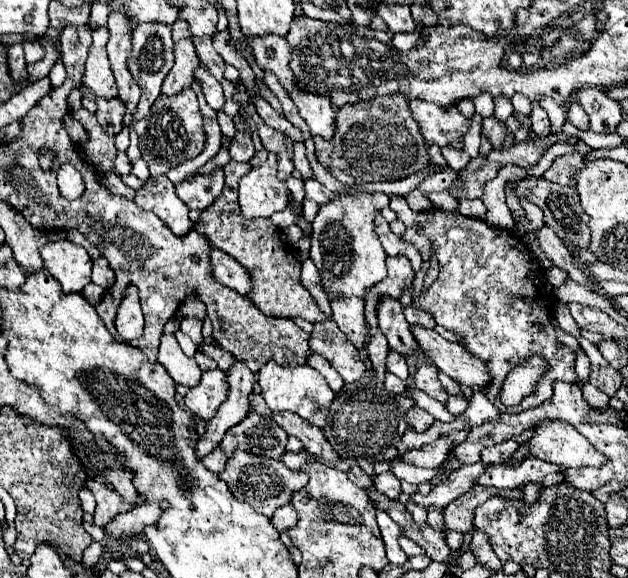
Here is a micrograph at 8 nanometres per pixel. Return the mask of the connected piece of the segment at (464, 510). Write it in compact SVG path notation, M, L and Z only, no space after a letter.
M475 484L469 492L461 494L459 498L455 498L453 502L449 502L447 508L443 508L443 528L445 530L457 530L457 532L469 532L473 530L473 518L475 518L475 508L481 506L485 500L489 500L491 496L501 494L507 498L517 498L521 496L521 492L515 490L495 490L489 486L479 486Z

